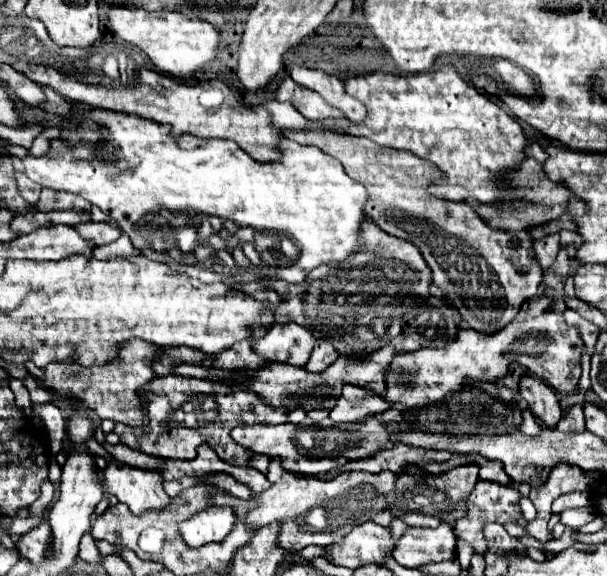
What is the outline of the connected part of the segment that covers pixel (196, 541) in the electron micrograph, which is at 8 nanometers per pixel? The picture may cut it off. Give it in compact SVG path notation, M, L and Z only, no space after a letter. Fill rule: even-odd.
M213 507L181 523L181 535L191 547L199 547L209 541L221 541L231 531L233 523L231 507Z

